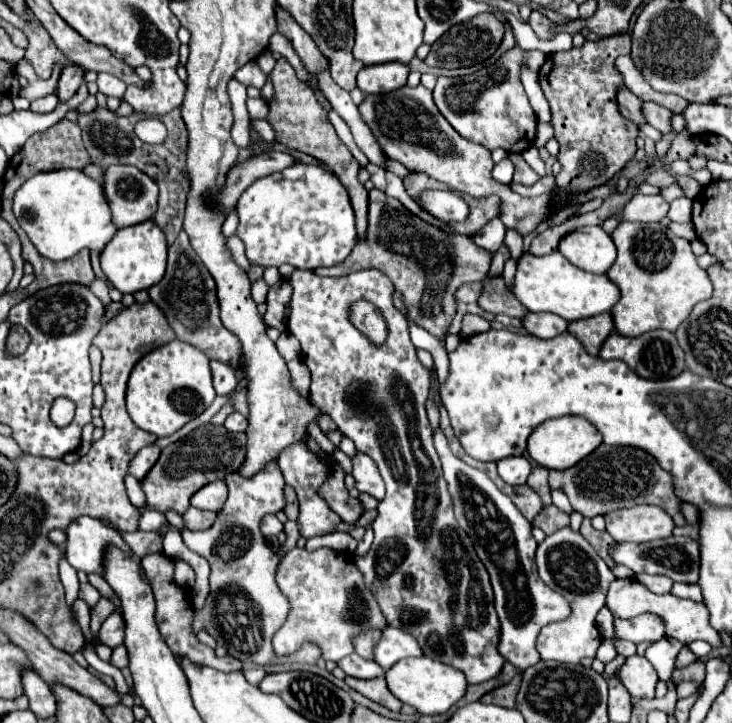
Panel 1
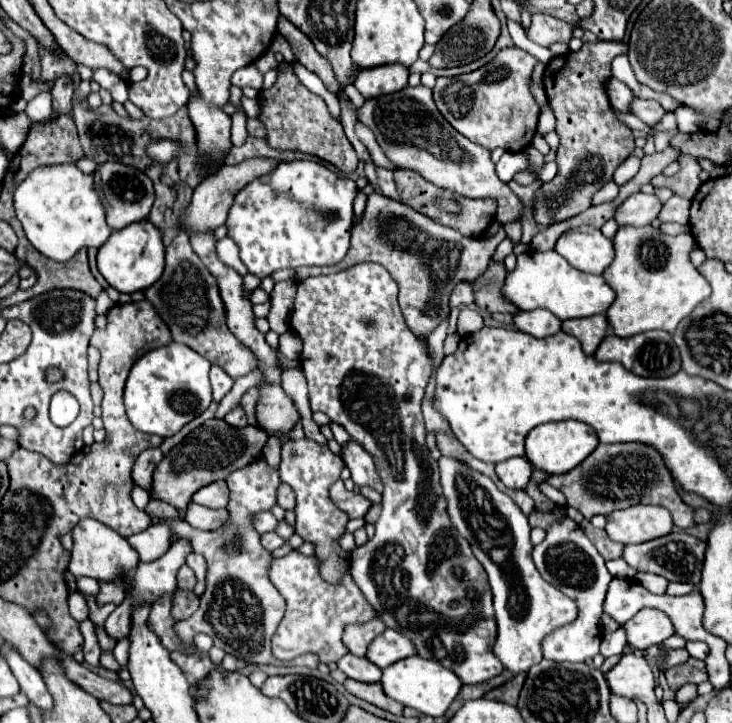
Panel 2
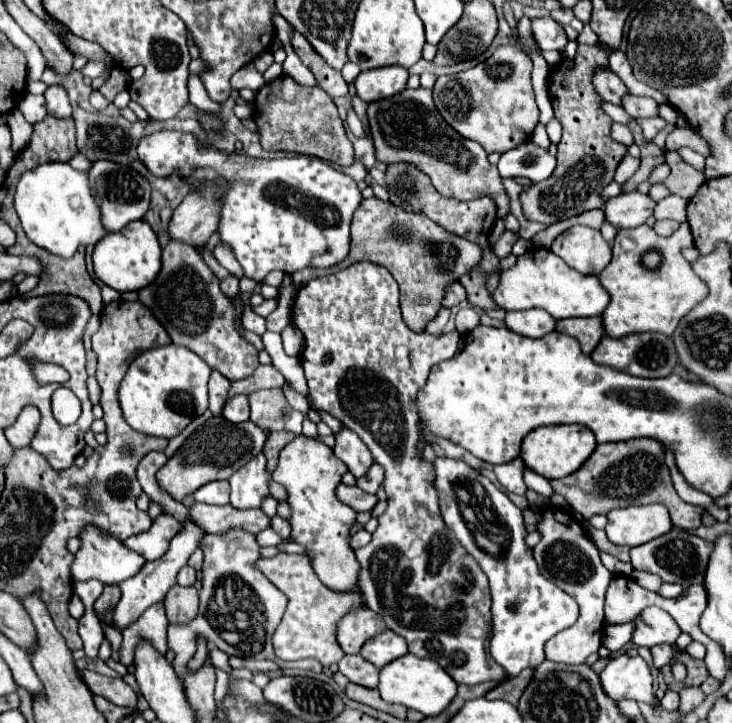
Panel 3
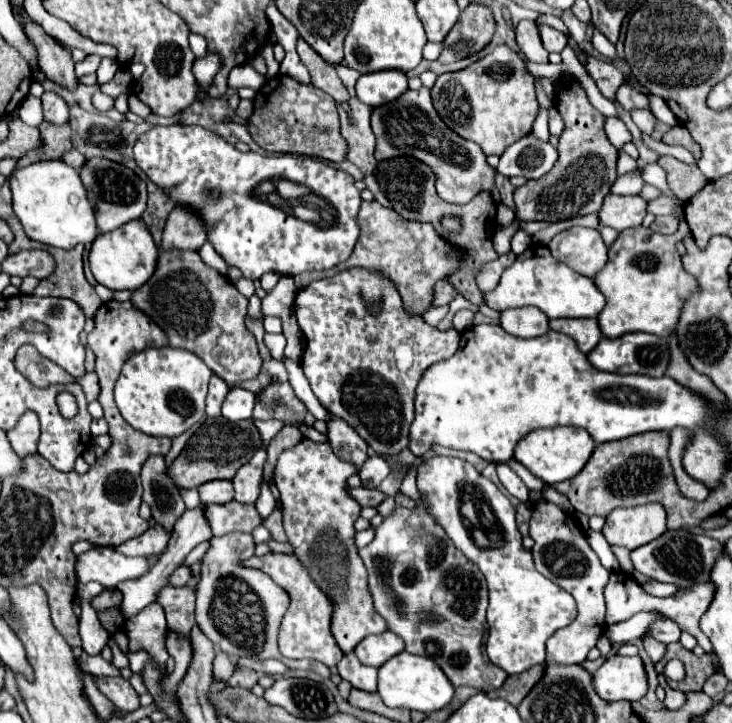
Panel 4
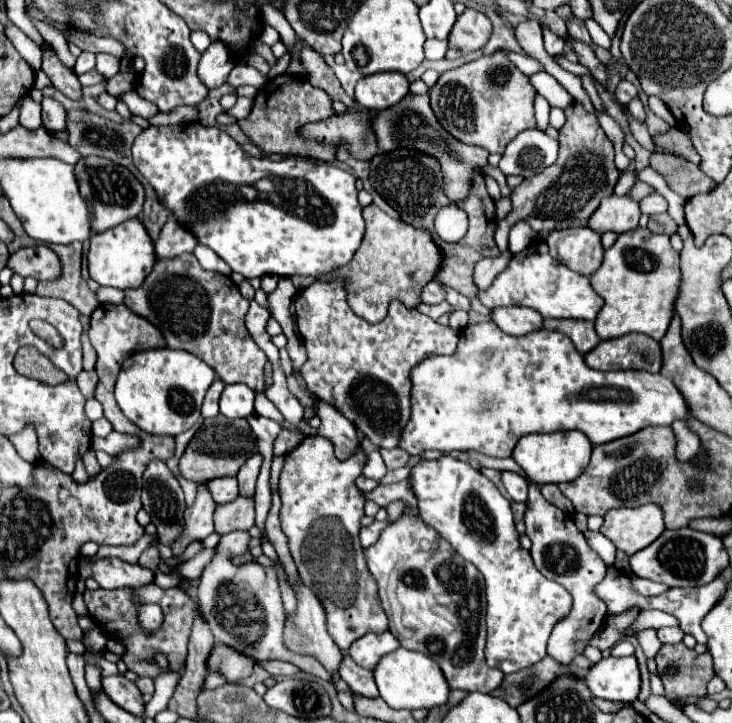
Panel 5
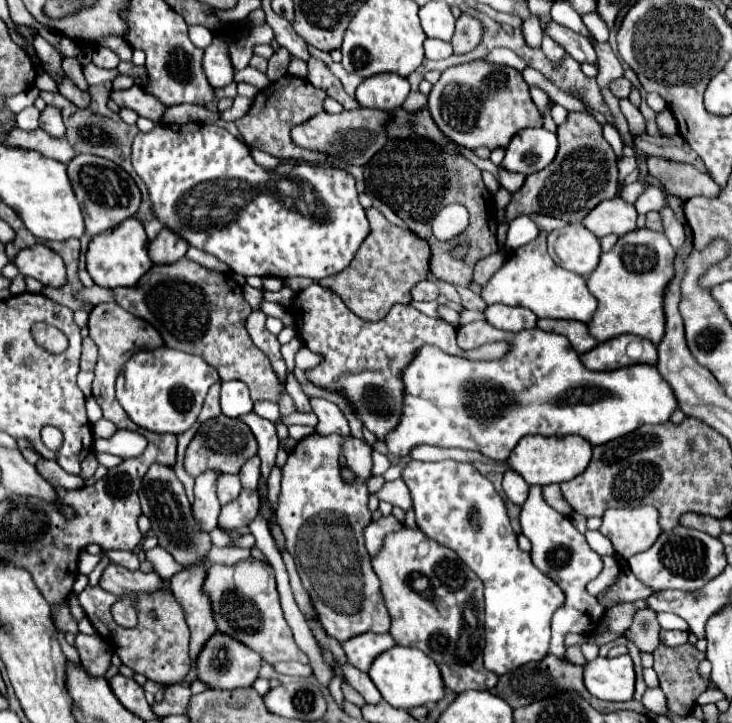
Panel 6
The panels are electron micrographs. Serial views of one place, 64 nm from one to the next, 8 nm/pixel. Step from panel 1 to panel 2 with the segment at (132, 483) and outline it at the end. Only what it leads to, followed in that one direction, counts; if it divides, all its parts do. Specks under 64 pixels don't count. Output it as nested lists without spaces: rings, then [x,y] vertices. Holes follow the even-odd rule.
[[[134,484],[134,490],[132,490],[131,498],[134,504],[141,510],[146,508],[148,502],[151,499],[150,494],[136,484]]]

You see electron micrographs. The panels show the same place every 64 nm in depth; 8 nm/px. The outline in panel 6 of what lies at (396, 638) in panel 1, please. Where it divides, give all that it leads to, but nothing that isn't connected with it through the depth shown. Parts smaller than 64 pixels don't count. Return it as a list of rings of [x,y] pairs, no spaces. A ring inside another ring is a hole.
[[[360,634],[354,638],[348,638],[342,644],[344,654],[348,656],[348,664],[356,666],[358,670],[366,672],[372,664],[372,660],[380,654],[386,652],[388,648],[396,646],[390,634]]]

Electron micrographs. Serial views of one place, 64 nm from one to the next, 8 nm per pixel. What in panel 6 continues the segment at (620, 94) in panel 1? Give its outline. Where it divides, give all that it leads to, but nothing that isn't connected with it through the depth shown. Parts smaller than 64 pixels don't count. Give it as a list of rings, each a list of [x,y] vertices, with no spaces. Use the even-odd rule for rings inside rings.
[[[548,22],[544,28],[544,34],[550,36],[556,44],[560,44],[574,60],[578,62],[596,62],[596,52],[592,48],[592,42],[576,32],[572,32],[570,28],[564,28],[556,22]]]

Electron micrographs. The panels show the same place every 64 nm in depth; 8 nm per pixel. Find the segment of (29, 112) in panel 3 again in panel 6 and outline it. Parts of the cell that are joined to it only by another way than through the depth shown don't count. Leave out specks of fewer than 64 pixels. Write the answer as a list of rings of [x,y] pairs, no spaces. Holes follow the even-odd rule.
[[[34,106],[24,108],[24,110],[16,116],[16,126],[18,126],[20,130],[34,130],[34,128],[38,128],[38,116],[40,116],[40,112],[38,112]]]

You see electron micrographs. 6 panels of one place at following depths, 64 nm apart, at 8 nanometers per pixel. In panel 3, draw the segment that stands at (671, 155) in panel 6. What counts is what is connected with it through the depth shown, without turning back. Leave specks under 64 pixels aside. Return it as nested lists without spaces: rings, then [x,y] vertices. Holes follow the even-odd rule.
[[[676,126],[666,138],[666,150],[676,150],[676,148],[682,148],[682,146],[688,146],[694,152],[708,156],[708,146],[690,128],[678,128]]]

